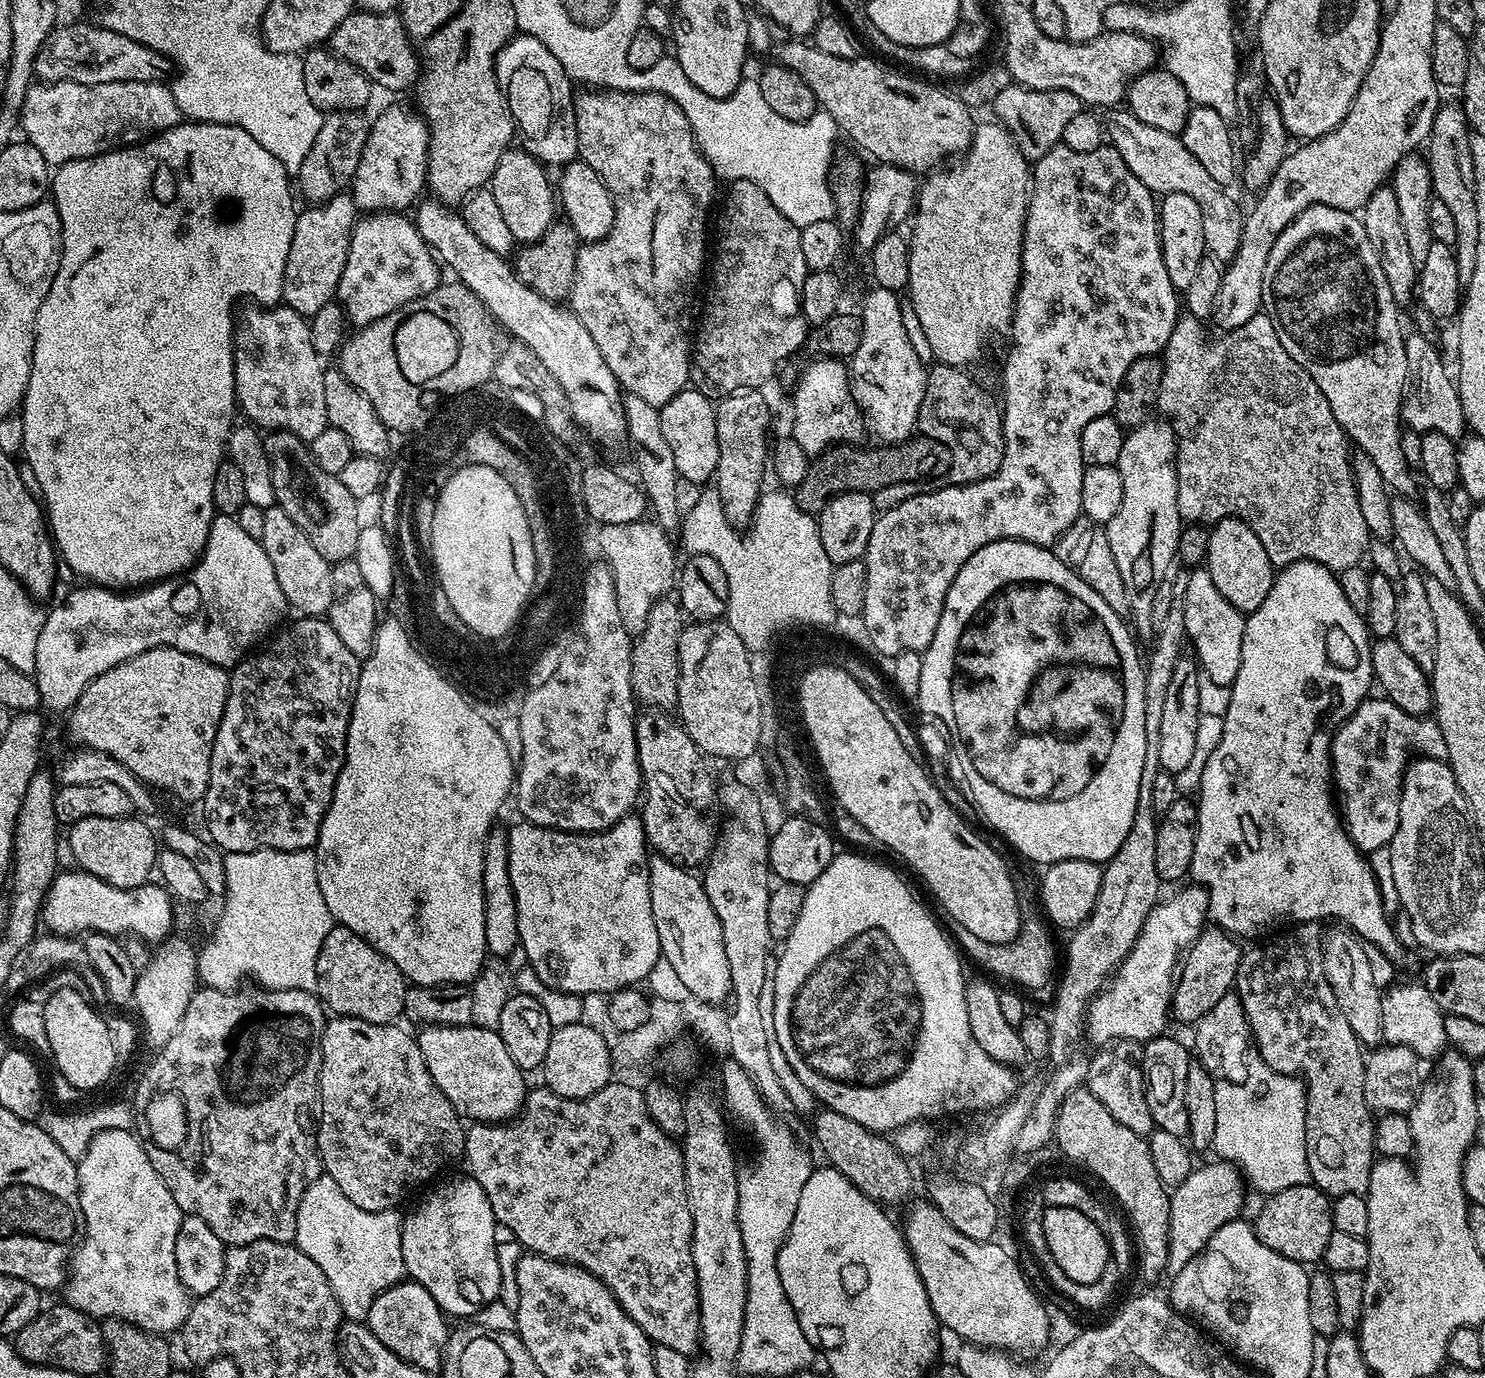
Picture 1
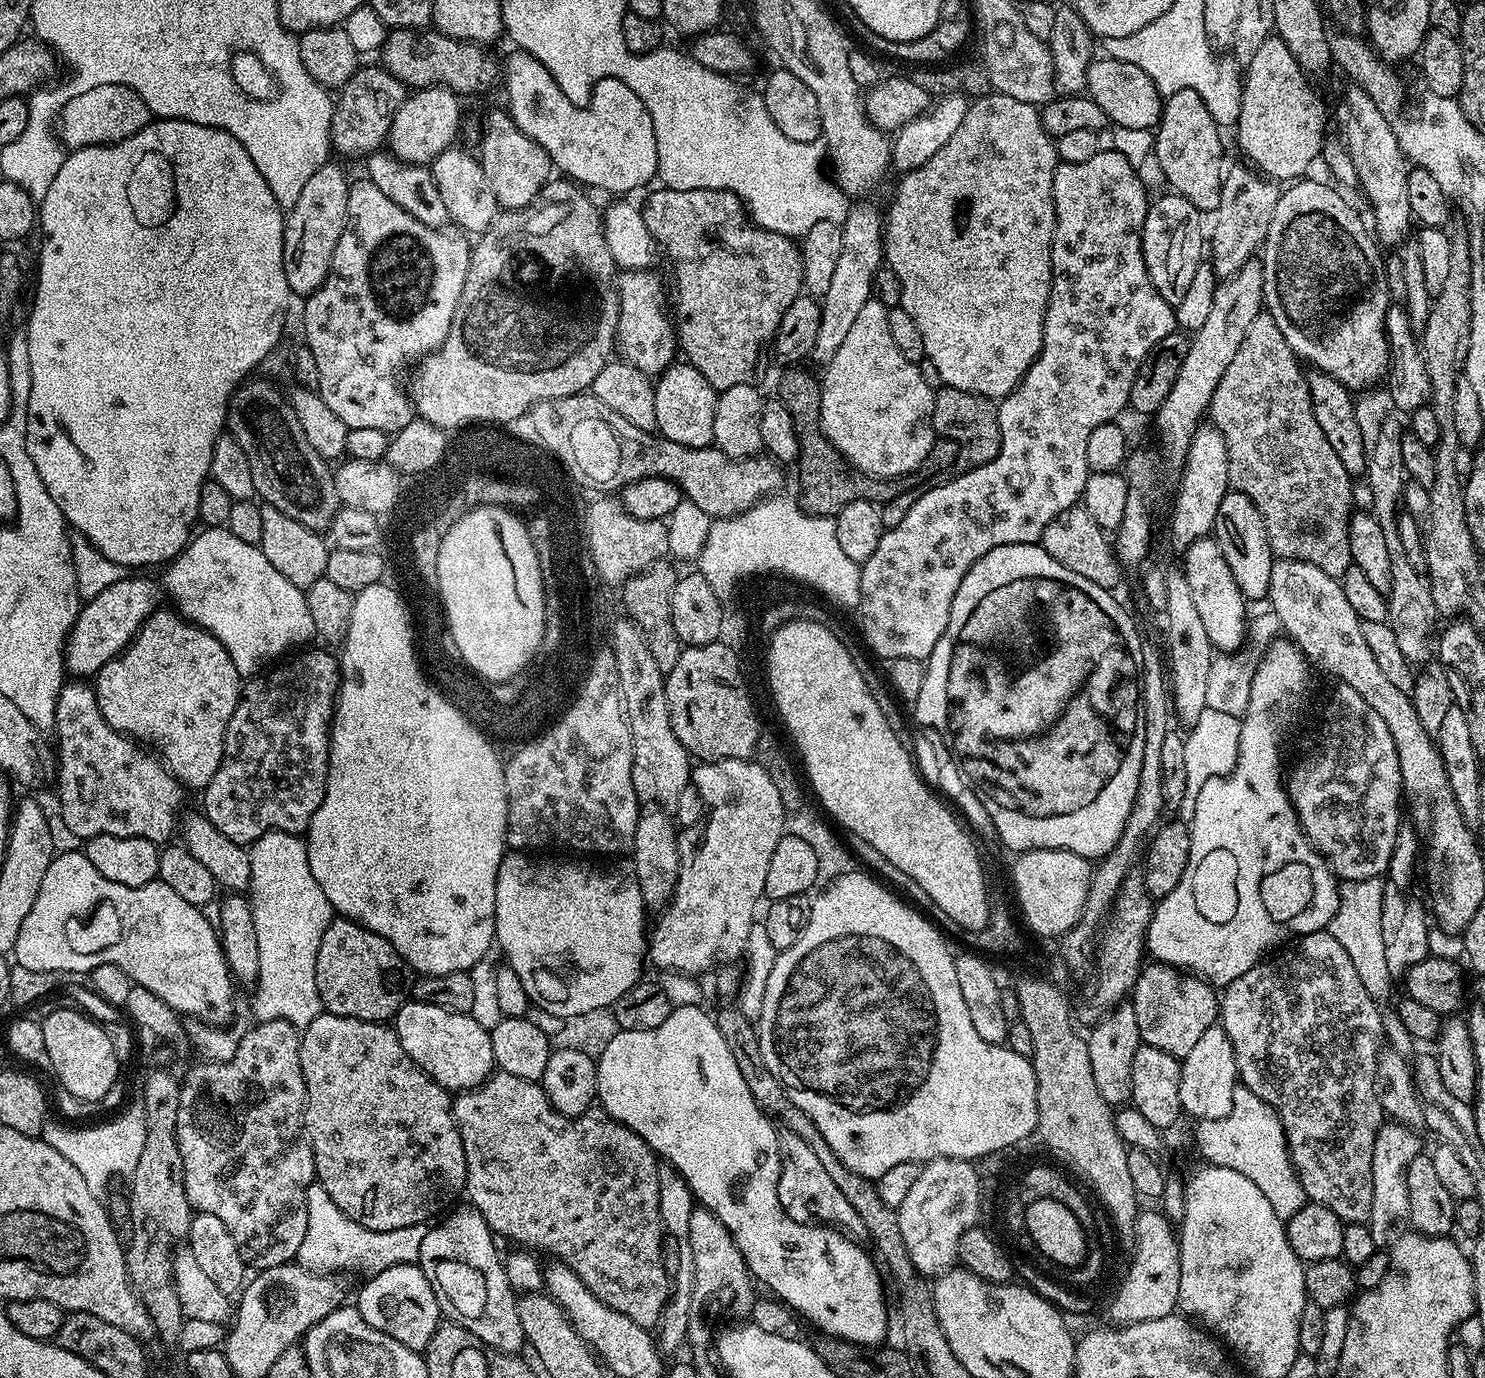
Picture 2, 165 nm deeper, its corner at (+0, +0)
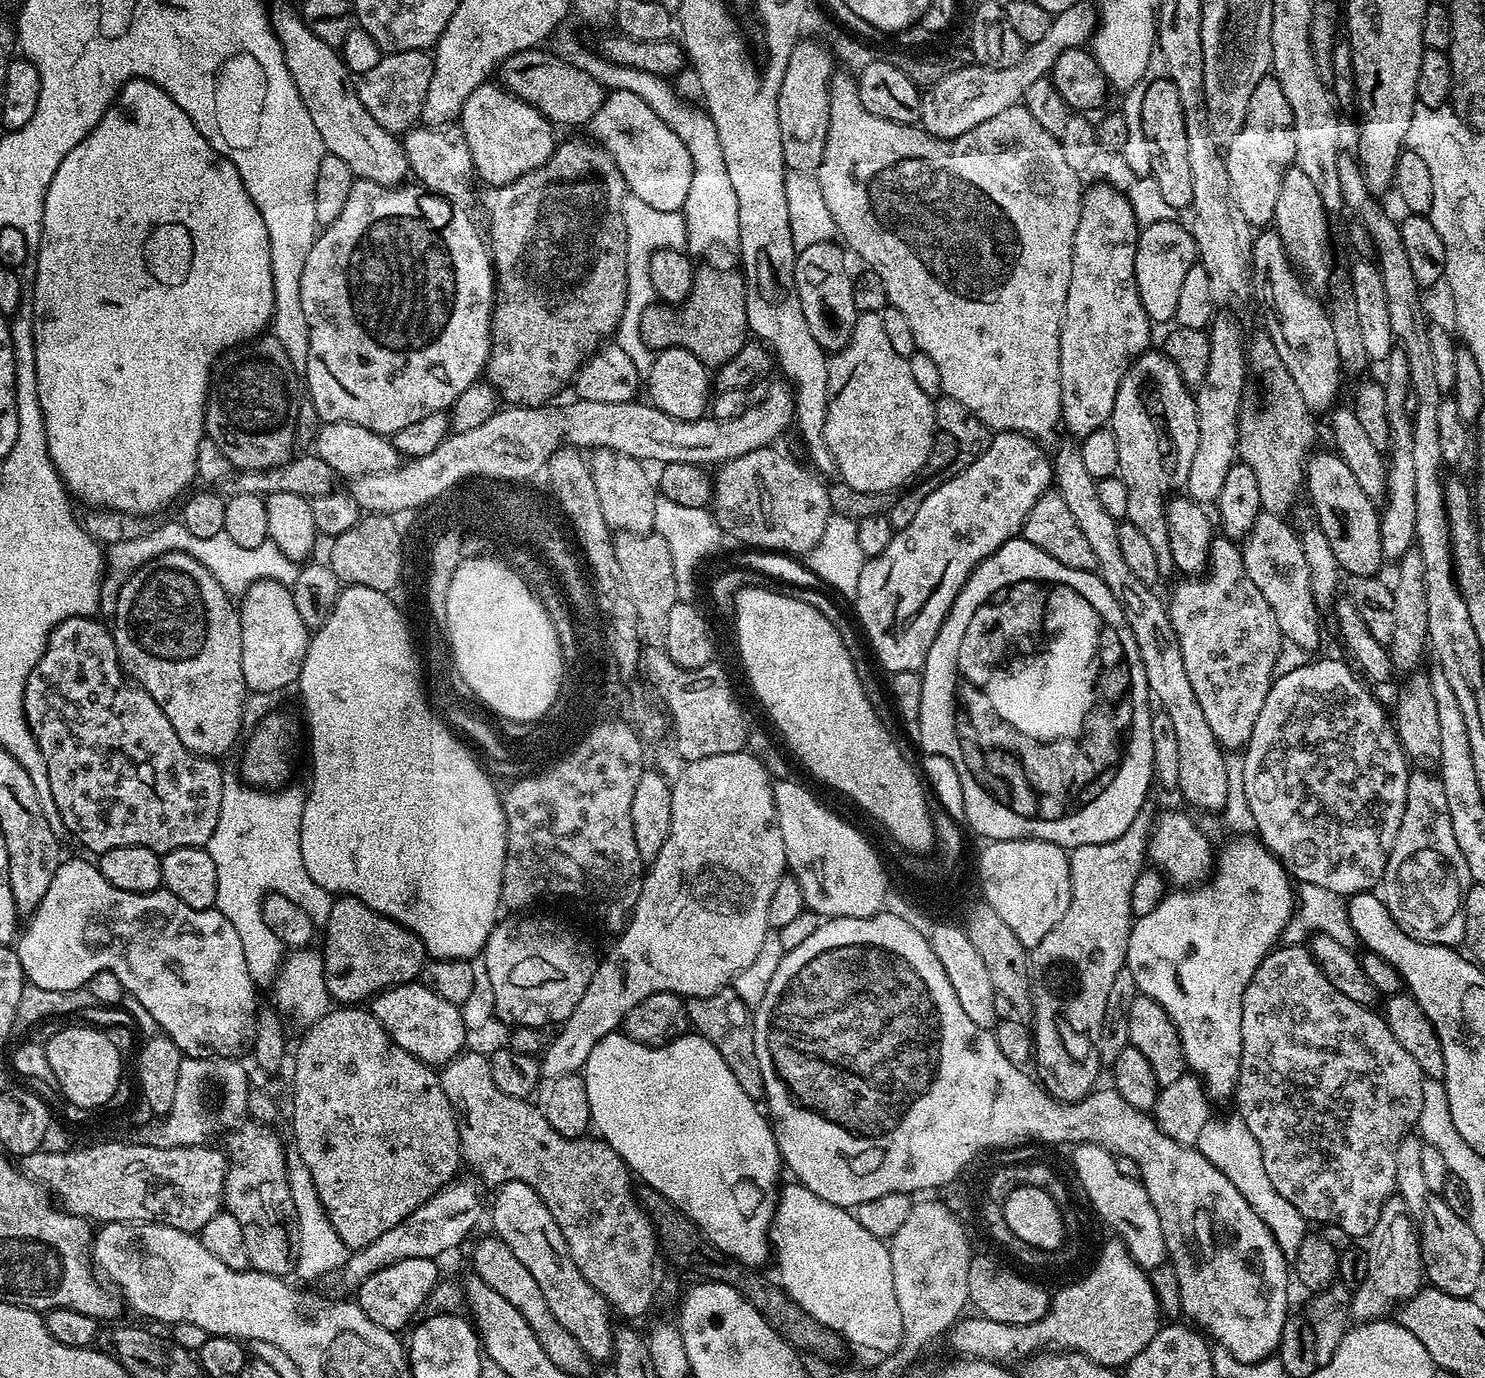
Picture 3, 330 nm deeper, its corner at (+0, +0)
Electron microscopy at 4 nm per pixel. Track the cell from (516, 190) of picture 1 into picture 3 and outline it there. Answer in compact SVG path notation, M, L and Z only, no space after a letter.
M496 82L480 84L478 90L466 98L458 127L470 146L476 176L492 184L493 189L514 182L522 178L522 174L542 166L542 162L552 156L552 150L558 143L557 137L552 137L552 121Z

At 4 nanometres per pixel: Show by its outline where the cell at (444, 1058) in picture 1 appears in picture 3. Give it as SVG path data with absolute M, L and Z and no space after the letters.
M399 984L378 992L370 1001L370 1011L373 1018L384 1027L386 1034L390 1034L390 1038L394 1038L402 1050L414 1054L414 1058L423 1064L443 1066L465 1051L466 1029L459 1007L446 1002L446 998L438 998L438 994L434 994L434 990L425 984Z

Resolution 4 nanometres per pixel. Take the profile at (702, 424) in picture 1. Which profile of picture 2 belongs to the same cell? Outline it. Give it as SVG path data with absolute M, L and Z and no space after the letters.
M673 362L666 371L661 372L654 384L654 418L656 432L678 446L706 448L712 444L714 434L714 406L716 389L702 378L702 374L693 364Z

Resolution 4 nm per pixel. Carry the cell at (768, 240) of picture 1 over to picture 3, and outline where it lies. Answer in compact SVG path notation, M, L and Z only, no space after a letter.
M703 267L695 269L692 289L683 302L675 306L657 302L645 310L640 333L650 349L685 348L709 370L715 370L730 362L730 358L734 358L734 354L738 354L738 350L749 343L746 294L744 278L739 271Z

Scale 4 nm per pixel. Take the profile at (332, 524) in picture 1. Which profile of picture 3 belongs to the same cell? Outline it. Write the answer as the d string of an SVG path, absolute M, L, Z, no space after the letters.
M261 334L237 347L229 348L212 370L212 379L208 389L208 400L204 404L204 430L207 439L218 445L218 450L236 470L262 470L285 464L293 459L292 447L296 444L296 428L292 420L300 416L296 405L296 379L298 373L290 362L282 342L271 334Z

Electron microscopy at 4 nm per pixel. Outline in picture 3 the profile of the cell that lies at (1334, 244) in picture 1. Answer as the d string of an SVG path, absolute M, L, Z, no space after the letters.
M1289 168L1282 178L1282 190L1278 190L1278 202L1274 206L1274 230L1282 238L1282 246L1293 268L1312 290L1327 289L1333 279L1332 232L1328 229L1328 221L1330 215L1323 208L1313 183L1299 168Z

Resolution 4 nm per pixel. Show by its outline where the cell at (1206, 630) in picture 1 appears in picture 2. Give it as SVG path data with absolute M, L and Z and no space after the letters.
M1203 538L1196 540L1185 550L1182 555L1182 567L1186 574L1186 583L1190 586L1190 591L1194 597L1194 607L1198 610L1199 617L1202 618L1206 635L1210 638L1213 649L1220 654L1235 653L1244 640L1244 624L1246 628L1246 616L1244 620L1244 604L1246 598L1238 590L1234 582L1234 576L1230 574L1230 568L1226 566L1226 560L1222 558L1222 550L1217 546L1215 539Z

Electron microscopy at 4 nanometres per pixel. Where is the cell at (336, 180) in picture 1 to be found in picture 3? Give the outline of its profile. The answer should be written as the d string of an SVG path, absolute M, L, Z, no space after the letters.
M408 48L404 52L389 52L381 55L374 70L366 70L356 80L358 99L382 130L403 134L420 120L422 102L426 102L426 90L430 90L433 74L432 56L427 51Z

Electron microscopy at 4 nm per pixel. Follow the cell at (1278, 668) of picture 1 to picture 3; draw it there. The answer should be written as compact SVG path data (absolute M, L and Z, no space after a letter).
M1251 835L1232 838L1232 841L1221 852L1219 849L1214 860L1214 875L1211 877L1211 884L1212 892L1207 892L1204 886L1196 886L1191 890L1169 891L1164 900L1158 902L1158 907L1150 910L1150 914L1135 917L1128 943L1126 966L1130 970L1130 974L1134 974L1137 993L1154 998L1154 1002L1158 1002L1166 1010L1170 1022L1174 1022L1182 1042L1185 1065L1199 1076L1200 1081L1204 1084L1205 1092L1208 1093L1209 1101L1216 1102L1216 1100L1231 1101L1235 1097L1236 1083L1242 1062L1242 998L1246 994L1246 986L1250 986L1250 980L1254 978L1254 970L1258 970L1258 966L1266 959L1269 952L1277 947L1287 924L1292 922L1297 908L1297 893L1294 891L1294 880L1288 869L1281 864L1269 848L1264 847L1259 839L1253 838Z

